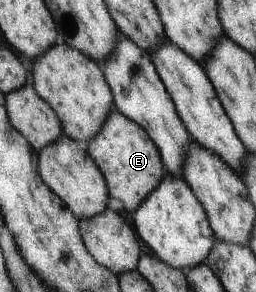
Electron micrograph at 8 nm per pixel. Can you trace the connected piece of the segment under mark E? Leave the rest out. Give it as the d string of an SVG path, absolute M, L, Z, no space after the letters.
M116 108L112 109L100 133L89 141L88 149L92 159L96 160L97 165L103 170L112 197L122 201L127 214L134 213L135 209L140 208L147 197L164 181L159 146L152 141L143 126L138 125Z

